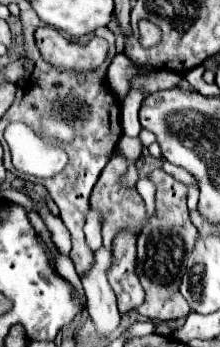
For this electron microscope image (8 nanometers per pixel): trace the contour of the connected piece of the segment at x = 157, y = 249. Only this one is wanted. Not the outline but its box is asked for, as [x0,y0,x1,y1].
[135,168,197,320]

